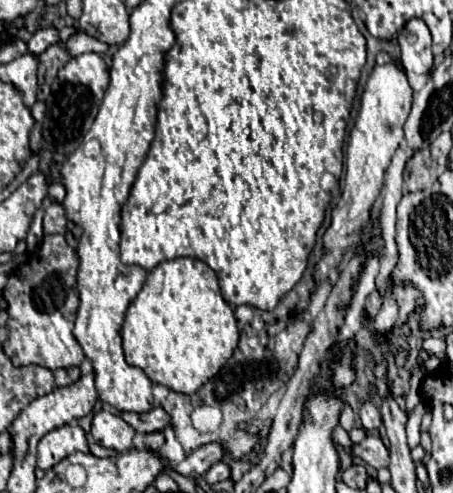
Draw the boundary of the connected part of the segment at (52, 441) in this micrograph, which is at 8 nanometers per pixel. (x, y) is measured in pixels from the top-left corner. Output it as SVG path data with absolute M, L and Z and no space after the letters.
M62 425L46 433L38 443L38 463L42 471L48 471L68 455L82 451L88 453L88 443L84 441L86 433L78 425Z

